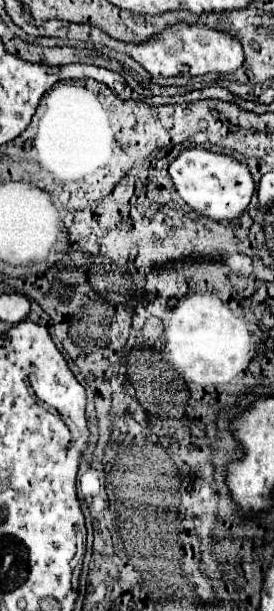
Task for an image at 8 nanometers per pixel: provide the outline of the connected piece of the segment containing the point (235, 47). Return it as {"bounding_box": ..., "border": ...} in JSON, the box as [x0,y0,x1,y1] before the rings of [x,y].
{"bounding_box":[121,24,245,78],"border":[[[175,24],[163,30],[163,34],[157,34],[155,38],[151,38],[149,42],[135,44],[135,46],[121,44],[121,52],[137,60],[151,76],[165,76],[165,78],[169,76],[193,78],[193,76],[203,76],[209,72],[217,72],[217,74],[237,72],[245,62],[241,44],[223,32],[211,30],[209,26]]]}

